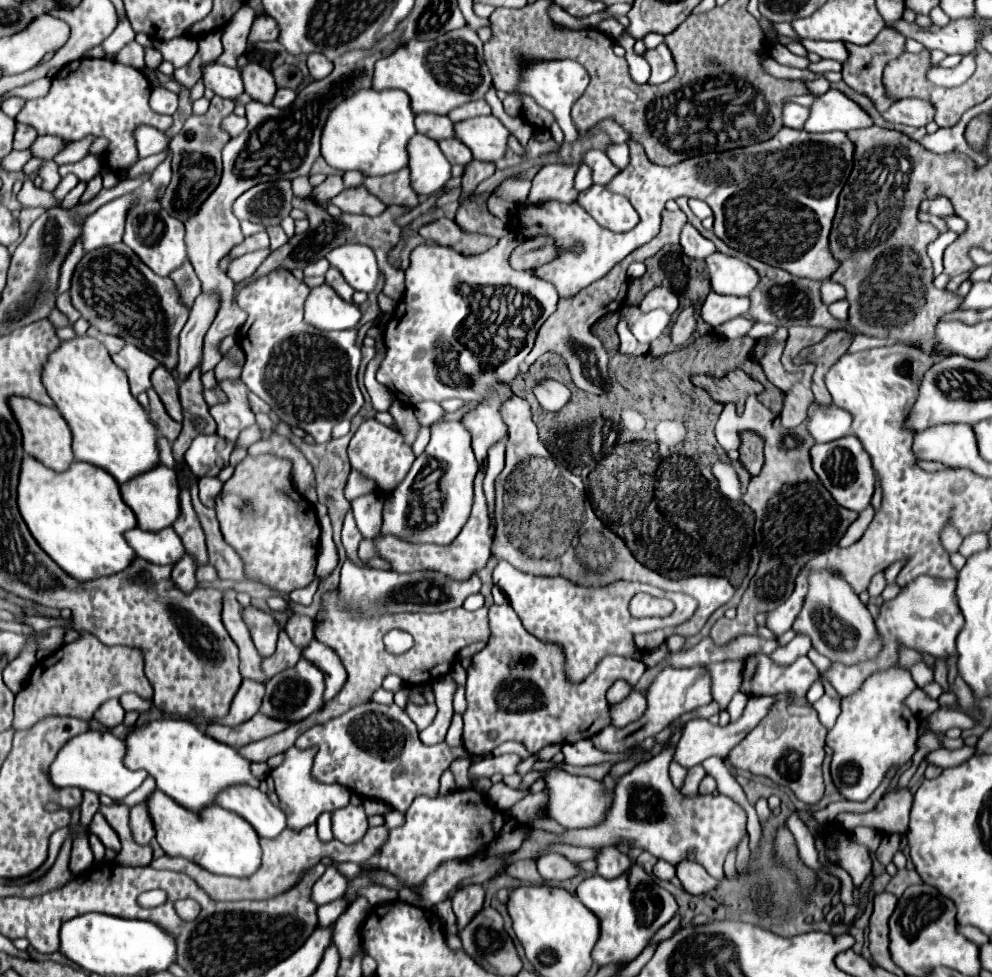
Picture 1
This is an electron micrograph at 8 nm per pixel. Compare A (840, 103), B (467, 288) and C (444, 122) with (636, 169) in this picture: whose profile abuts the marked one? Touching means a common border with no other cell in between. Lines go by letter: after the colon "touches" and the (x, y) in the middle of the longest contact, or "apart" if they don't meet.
A: touches (816, 132)
B: touches (546, 281)
C: apart

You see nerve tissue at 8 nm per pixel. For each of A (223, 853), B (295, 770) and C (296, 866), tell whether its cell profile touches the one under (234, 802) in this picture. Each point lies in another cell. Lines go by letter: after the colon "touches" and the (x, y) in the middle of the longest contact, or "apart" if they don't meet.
A: touches (239, 815)
B: touches (285, 815)
C: touches (274, 837)

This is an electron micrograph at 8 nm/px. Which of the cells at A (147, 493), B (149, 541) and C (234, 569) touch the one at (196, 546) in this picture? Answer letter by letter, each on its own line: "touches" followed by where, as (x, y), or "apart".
A: touches (179, 507)
B: touches (179, 538)
C: touches (200, 524)

